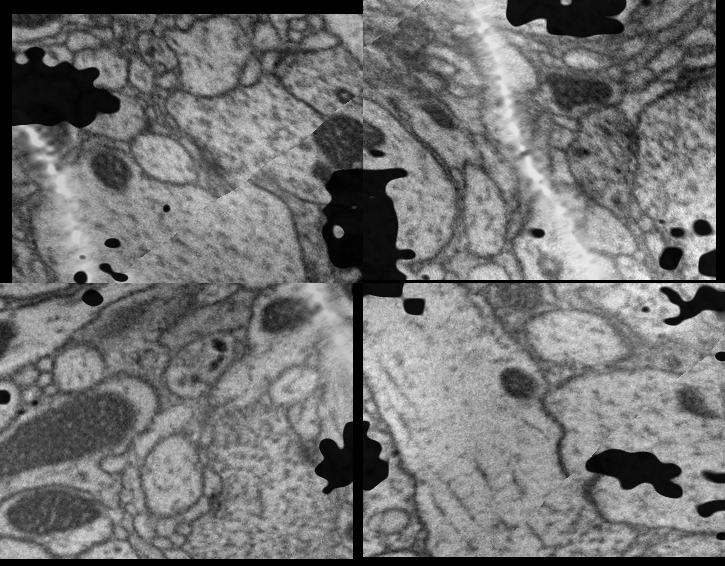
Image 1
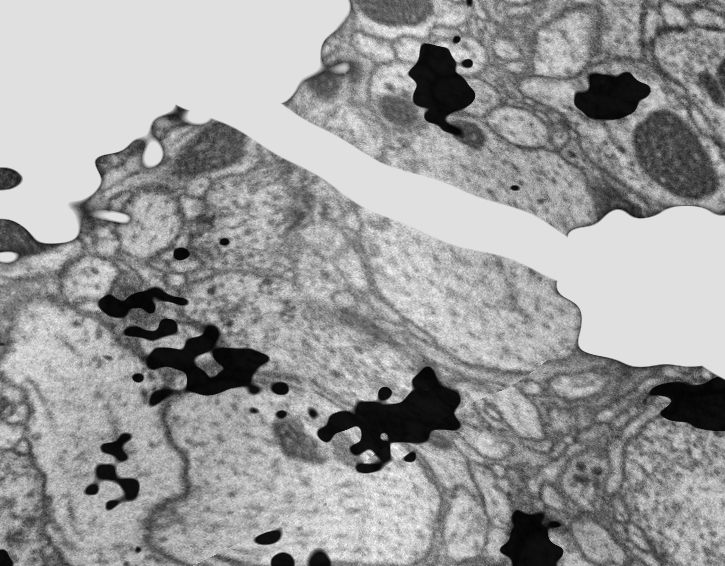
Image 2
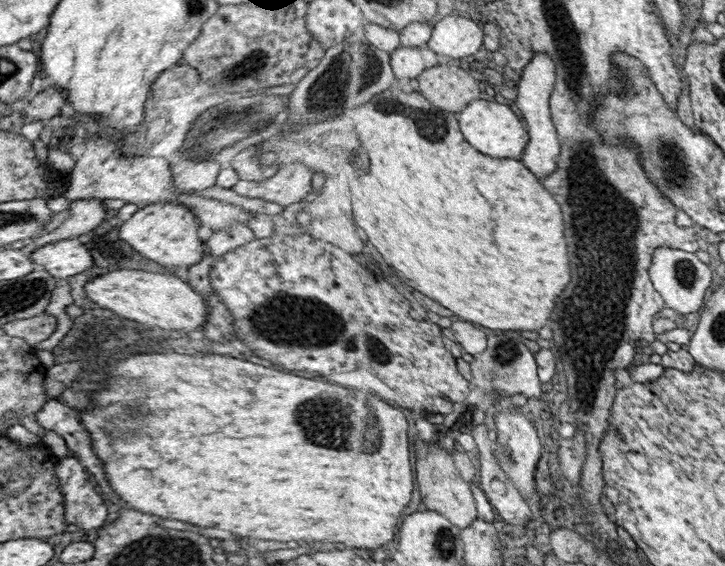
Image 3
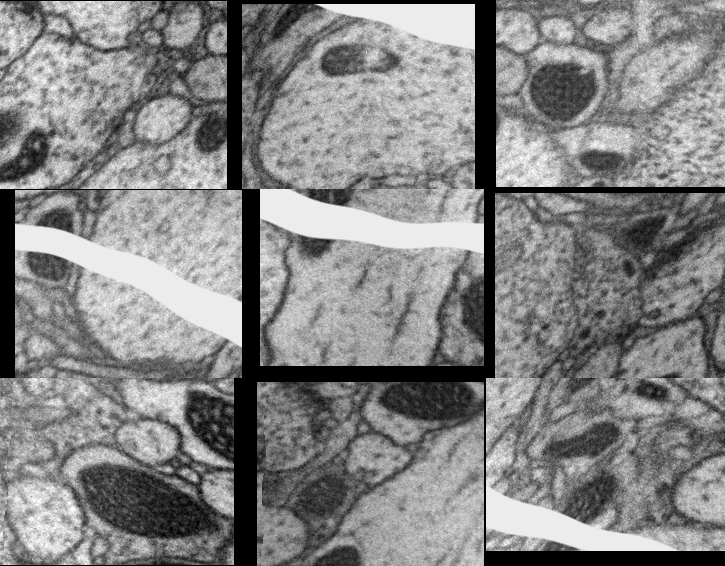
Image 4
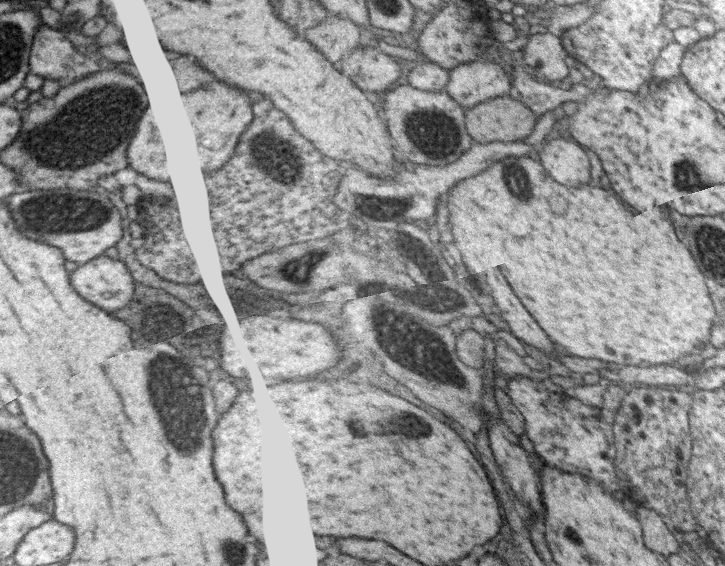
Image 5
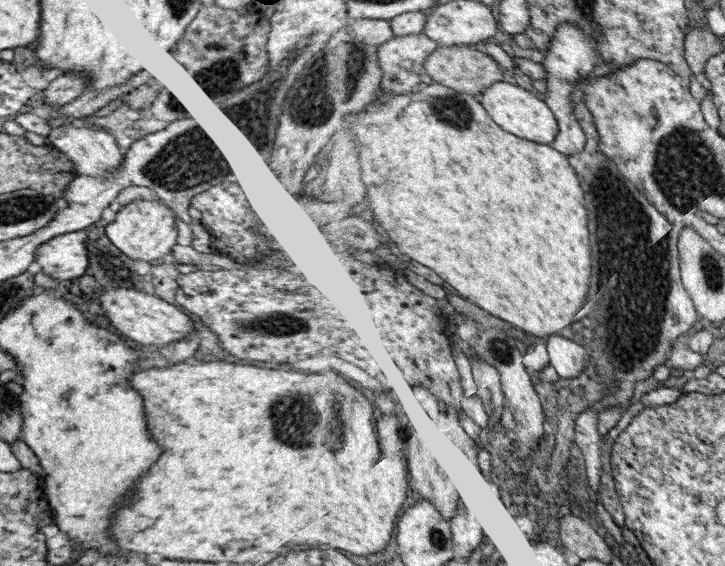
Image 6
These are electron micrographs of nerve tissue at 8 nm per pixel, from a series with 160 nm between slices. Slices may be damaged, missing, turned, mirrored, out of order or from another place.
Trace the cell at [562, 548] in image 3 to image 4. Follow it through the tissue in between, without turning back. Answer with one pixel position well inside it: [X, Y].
[602, 363]

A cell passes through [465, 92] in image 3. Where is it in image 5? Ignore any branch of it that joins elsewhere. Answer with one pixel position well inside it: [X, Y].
[500, 120]

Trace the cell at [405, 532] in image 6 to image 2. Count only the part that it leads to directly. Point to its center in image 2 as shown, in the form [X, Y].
[465, 534]

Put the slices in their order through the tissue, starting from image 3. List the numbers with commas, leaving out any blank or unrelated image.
3, 6, 2, 1, 4, 5

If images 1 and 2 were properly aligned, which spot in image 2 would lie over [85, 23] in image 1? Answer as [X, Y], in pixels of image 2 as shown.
[443, 24]

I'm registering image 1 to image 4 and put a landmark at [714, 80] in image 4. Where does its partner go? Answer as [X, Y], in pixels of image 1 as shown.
[254, 417]

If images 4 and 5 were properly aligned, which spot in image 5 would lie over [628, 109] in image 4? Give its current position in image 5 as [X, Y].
[358, 144]

